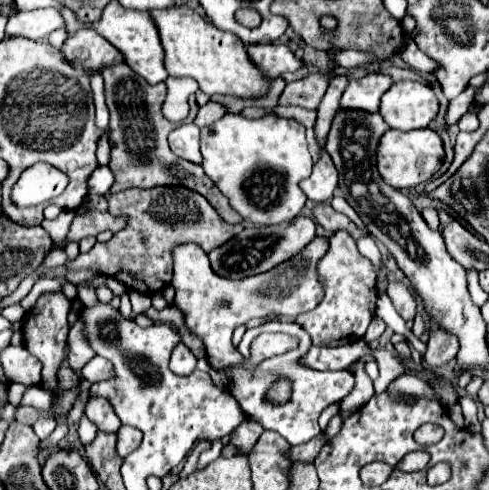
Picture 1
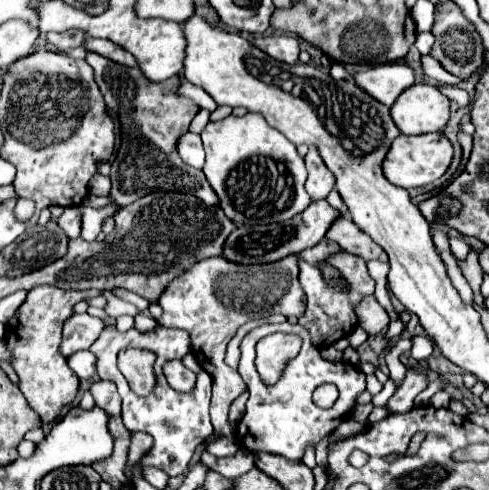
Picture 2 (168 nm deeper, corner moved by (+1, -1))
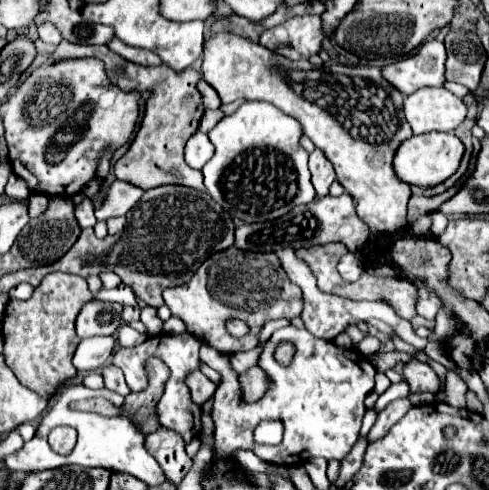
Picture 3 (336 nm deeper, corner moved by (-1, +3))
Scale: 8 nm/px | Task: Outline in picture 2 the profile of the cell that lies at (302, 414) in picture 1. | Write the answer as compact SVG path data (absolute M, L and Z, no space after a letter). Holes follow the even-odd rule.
M282 322L282 324L264 324L258 326L254 330L250 330L242 344L240 344L240 366L238 372L244 374L244 380L248 384L248 410L244 414L244 418L238 422L238 442L240 446L252 450L252 452L272 452L272 454L280 454L286 456L290 460L300 460L304 454L304 448L308 444L318 444L326 434L330 434L344 418L346 414L352 410L352 406L356 404L356 396L366 388L366 374L360 372L358 366L350 364L350 362L328 362L322 360L320 350L316 346L310 344L310 332L306 328L302 328L296 322ZM274 332L290 332L290 334L298 334L304 344L302 350L296 358L292 358L280 380L274 386L266 386L254 366L254 344ZM320 384L334 384L340 392L336 406L332 408L320 408L312 402L312 394Z

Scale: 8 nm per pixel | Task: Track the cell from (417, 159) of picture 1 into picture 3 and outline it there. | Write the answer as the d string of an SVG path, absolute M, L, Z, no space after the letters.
M432 132L432 134L412 136L400 144L400 148L394 156L394 170L396 170L398 178L404 182L422 186L422 188L430 188L430 186L436 186L436 184L448 180L458 170L462 154L464 154L464 144L460 142L460 138L454 132L450 132L450 134Z

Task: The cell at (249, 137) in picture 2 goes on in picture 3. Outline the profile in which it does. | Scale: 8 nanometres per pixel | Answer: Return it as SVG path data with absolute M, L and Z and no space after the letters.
M244 102L234 114L224 116L210 132L208 138L216 146L212 160L202 168L206 192L218 202L232 218L242 222L268 222L288 214L294 206L308 204L316 192L308 172L308 152L300 146L302 126L286 116L282 110L266 102Z

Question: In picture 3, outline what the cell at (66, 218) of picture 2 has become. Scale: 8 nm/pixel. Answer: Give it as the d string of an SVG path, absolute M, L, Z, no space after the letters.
M86 198L82 204L76 206L76 220L80 224L80 228L92 228L96 224L96 216L94 216L94 204L90 198Z

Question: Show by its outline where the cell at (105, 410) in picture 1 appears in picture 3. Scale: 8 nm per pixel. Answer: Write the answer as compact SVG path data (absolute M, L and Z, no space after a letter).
M114 364L104 366L102 368L102 376L104 376L104 386L106 388L110 388L110 390L122 394L122 396L130 394L130 388L128 388L128 384L124 380L124 372L118 366L114 366Z

